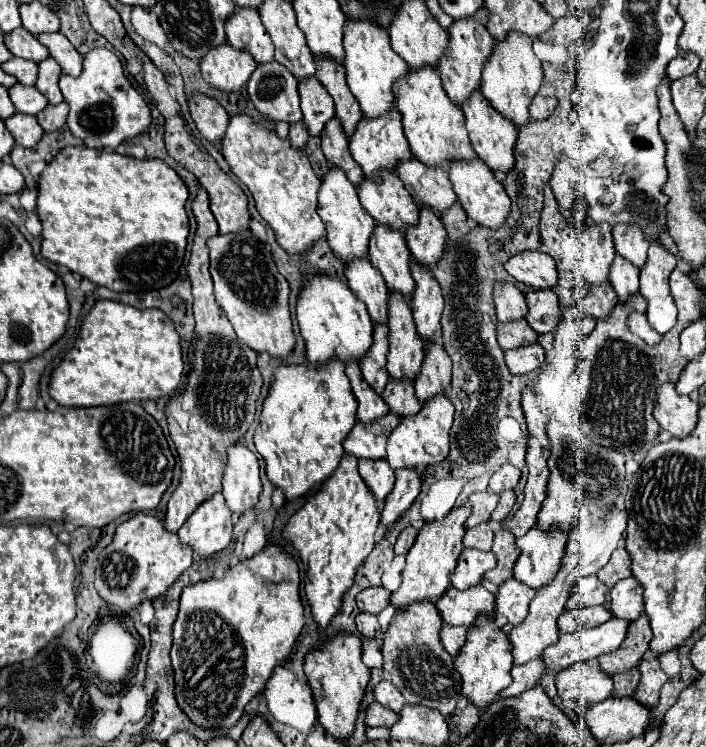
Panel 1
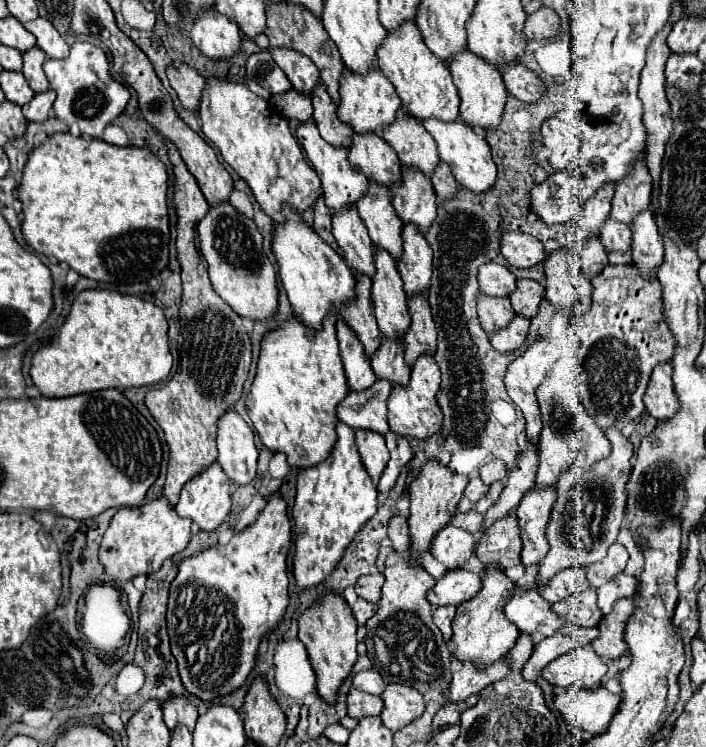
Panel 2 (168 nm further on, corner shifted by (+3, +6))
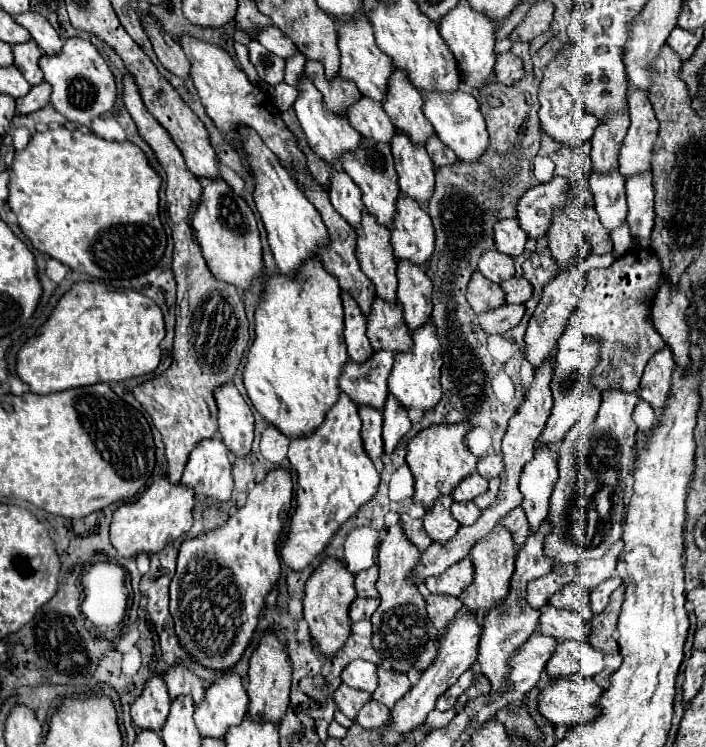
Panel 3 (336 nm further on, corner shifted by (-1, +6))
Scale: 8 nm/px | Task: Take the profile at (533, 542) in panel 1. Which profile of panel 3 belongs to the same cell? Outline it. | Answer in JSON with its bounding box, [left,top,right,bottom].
[520,448,558,532]

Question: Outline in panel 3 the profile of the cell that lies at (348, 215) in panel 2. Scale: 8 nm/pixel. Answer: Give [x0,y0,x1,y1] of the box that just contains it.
[330,172,366,228]

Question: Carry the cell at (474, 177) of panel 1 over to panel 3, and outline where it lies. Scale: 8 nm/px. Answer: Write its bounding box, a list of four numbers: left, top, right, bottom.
[422,92,490,162]

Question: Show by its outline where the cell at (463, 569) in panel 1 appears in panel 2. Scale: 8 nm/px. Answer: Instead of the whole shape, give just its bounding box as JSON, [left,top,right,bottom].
[430,524,476,568]

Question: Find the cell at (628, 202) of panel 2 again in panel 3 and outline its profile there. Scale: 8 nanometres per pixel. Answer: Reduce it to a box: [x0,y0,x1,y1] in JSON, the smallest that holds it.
[620,90,658,180]

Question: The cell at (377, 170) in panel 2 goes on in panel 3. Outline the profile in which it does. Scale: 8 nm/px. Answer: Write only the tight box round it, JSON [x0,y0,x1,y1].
[346,98,396,144]

